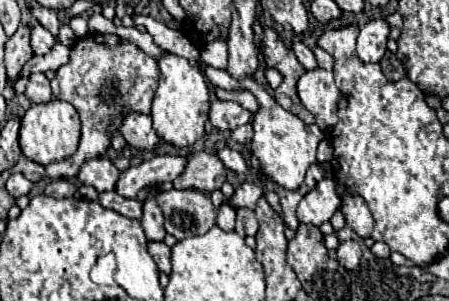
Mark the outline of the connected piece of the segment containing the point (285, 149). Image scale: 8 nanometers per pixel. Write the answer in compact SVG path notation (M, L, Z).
M201 60L201 64L203 64L205 78L211 84L215 84L217 88L223 88L223 90L249 90L249 92L255 94L257 104L259 104L259 110L253 114L255 136L251 140L251 150L259 158L261 168L273 178L273 182L277 182L279 186L283 186L287 190L297 190L301 186L303 178L305 178L307 168L317 162L317 158L315 158L317 146L319 146L321 140L325 140L323 130L317 124L313 124L313 126L303 124L295 114L291 114L285 108L281 108L275 102L275 98L265 90L265 86L259 84L259 82L255 82L253 78L245 76L243 80L235 80L227 70L211 68L203 60Z

